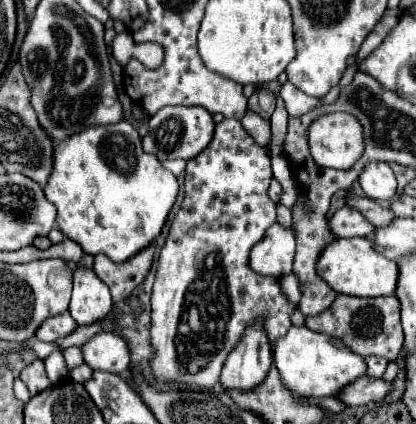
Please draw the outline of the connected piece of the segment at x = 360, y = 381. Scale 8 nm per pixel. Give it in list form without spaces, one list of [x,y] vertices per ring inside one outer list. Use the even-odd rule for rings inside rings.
[[[356,378],[356,382],[350,382],[342,394],[338,394],[338,400],[346,406],[364,406],[368,402],[382,400],[392,390],[390,382],[376,380],[376,378]]]

